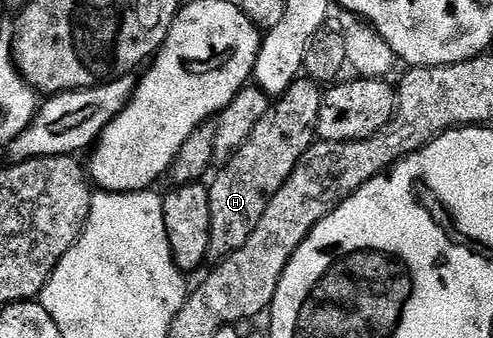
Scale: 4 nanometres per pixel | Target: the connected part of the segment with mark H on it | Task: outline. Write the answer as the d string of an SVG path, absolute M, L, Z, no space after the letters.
M299 77L284 92L271 102L270 108L260 117L256 129L248 141L231 159L221 164L218 176L213 176L214 183L209 184L210 208L212 209L212 229L210 230L209 258L214 261L226 259L248 237L252 237L264 209L272 197L292 177L292 169L304 157L304 153L316 142L318 117L322 104L323 88L309 77Z

